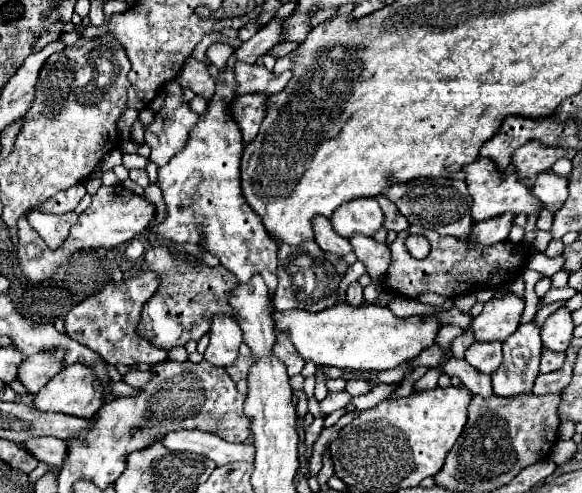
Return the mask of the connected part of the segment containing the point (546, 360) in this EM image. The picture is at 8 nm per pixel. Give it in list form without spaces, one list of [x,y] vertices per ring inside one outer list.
[[[543,347],[543,353],[541,353],[541,373],[549,373],[549,371],[559,369],[559,365],[563,365],[563,361],[565,361],[565,353],[547,351]]]

